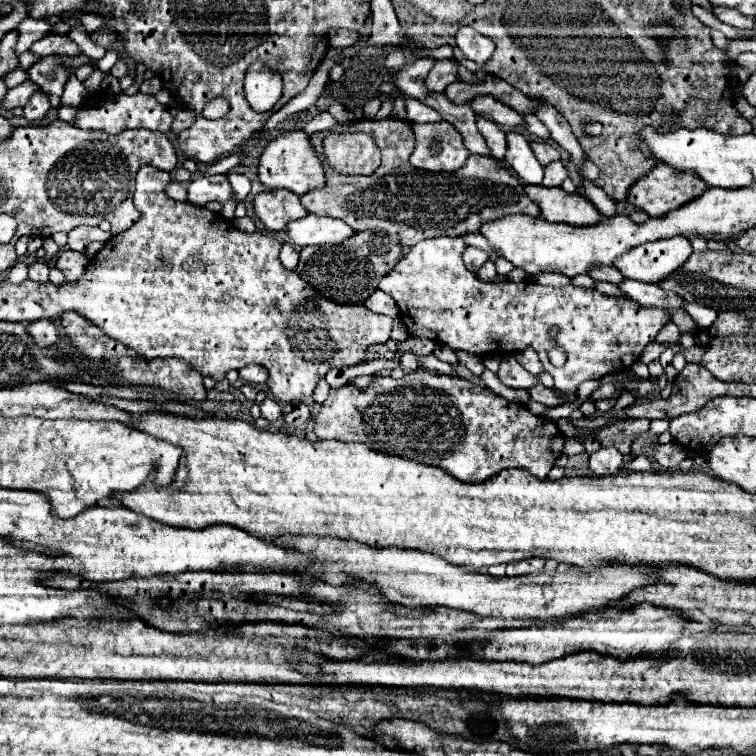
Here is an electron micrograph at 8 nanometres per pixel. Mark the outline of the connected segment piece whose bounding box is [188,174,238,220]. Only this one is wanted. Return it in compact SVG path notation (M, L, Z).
M214 174L214 176L202 176L198 180L192 180L188 186L188 202L206 206L208 202L218 200L222 204L222 214L228 220L234 220L234 208L238 200L234 198L232 184L228 182L226 174Z

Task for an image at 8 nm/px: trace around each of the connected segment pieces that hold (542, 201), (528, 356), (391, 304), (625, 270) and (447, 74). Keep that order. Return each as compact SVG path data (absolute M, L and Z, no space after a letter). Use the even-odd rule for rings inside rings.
M524 186L526 196L540 206L540 216L548 222L566 222L566 224L596 224L600 212L590 204L588 198L580 194L568 194L562 188L546 186Z
M526 348L524 350L524 356L518 356L518 362L530 372L530 374L540 374L544 368L538 360L538 354L532 350L532 348Z
M376 290L366 302L364 306L376 314L388 314L388 316L396 316L398 314L398 306L396 302L392 300L390 294L382 292L382 290Z
M674 236L634 248L634 252L628 252L622 260L618 260L616 268L626 278L658 284L674 274L674 270L678 270L692 252L692 244L686 236Z
M444 58L434 64L426 78L426 86L434 92L444 92L444 88L452 82L458 82L458 60L456 58Z

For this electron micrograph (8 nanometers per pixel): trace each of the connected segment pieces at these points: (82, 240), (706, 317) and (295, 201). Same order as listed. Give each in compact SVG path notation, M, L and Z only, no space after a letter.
M78 226L68 234L68 248L70 250L78 250L78 252L86 252L88 244L98 240L98 242L106 242L112 234L110 232L102 232L100 228L92 228L92 226Z
M684 302L684 308L686 308L686 312L694 318L694 322L698 324L700 330L708 330L708 328L712 328L712 324L716 322L718 312L712 310L712 308L708 308L708 306L700 306L700 304L696 304L696 302Z
M286 190L260 192L254 198L254 210L264 226L274 232L286 232L288 222L308 214L308 210L300 202L300 196L294 196L294 192Z

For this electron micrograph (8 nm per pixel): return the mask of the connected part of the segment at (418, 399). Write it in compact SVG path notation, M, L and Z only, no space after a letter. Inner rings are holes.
M428 370L408 372L400 380L390 376L374 376L366 388L344 384L330 390L328 400L322 404L322 410L314 420L314 434L320 440L334 438L340 442L364 442L376 452L442 468L466 484L484 482L504 468L524 468L538 480L546 480L554 462L562 454L566 440L554 420L534 416L524 404L508 402L506 398L466 378L434 374Z

